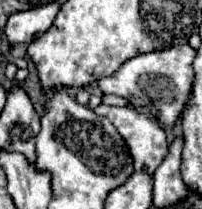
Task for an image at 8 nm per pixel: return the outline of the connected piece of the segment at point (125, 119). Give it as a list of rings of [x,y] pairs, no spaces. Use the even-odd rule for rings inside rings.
[[[100,104],[94,112],[98,116],[108,118],[120,132],[130,150],[136,170],[146,166],[148,172],[152,174],[166,158],[168,154],[166,132],[154,116],[140,112],[136,108],[118,108],[106,104]]]

